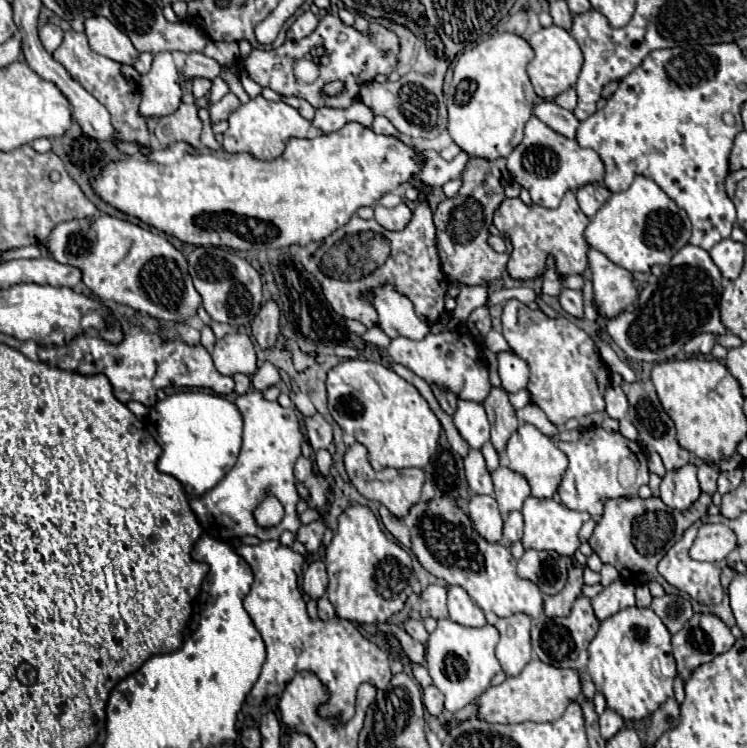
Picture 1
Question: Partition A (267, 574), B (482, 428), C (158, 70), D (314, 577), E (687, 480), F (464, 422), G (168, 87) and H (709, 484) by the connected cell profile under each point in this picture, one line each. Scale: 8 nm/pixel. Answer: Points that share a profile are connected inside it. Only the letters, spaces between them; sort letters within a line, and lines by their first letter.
A
B F
C G
D
E
H

